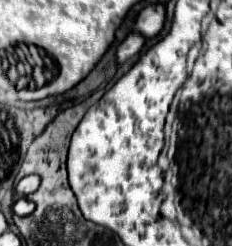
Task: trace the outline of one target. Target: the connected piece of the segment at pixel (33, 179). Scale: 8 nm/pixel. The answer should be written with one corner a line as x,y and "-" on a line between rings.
26,175
26,177
18,183
16,189
18,189
20,193
28,195
28,193
34,193
38,187
40,187
40,177
38,177
38,175

